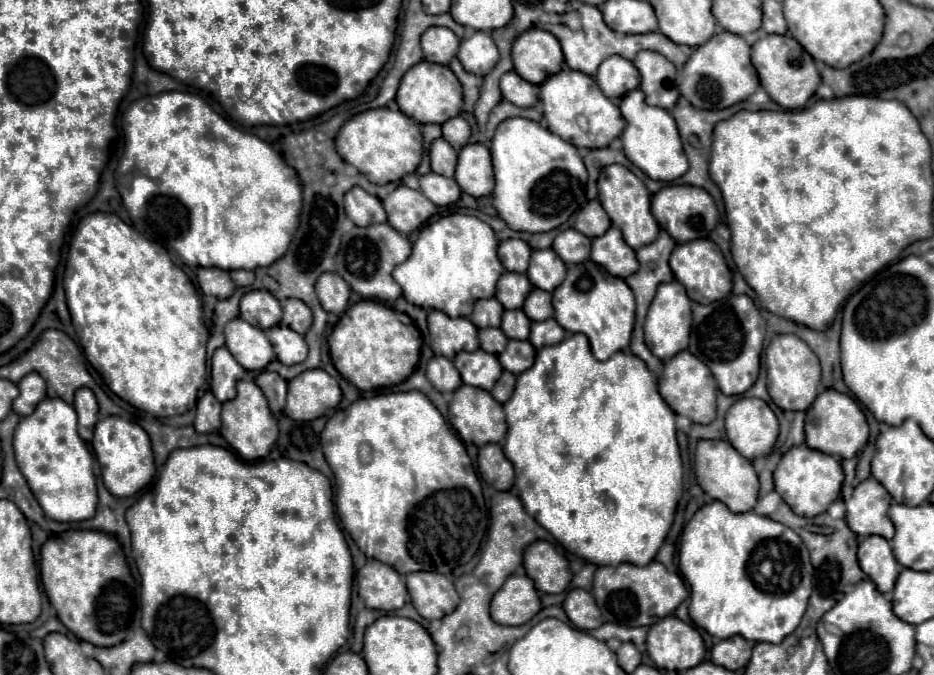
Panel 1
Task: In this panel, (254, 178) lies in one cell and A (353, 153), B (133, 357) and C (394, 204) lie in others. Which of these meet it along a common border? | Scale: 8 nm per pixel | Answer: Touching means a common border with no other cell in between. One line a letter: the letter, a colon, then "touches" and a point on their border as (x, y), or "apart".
A: apart
B: touches (149, 239)
C: apart

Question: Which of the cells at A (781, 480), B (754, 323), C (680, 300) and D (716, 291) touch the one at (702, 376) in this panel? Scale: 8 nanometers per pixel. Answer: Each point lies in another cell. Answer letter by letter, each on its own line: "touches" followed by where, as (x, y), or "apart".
A: apart
B: touches (705, 365)
C: touches (674, 355)
D: apart

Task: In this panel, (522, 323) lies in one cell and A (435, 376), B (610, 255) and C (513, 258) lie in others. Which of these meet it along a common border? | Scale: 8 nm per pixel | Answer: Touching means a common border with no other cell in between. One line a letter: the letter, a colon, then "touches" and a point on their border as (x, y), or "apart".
A: apart
B: apart
C: apart

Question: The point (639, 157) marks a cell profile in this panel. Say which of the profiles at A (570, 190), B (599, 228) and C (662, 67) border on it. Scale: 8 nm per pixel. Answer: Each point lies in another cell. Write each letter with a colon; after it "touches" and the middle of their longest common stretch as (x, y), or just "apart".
A: apart
B: apart
C: touches (652, 104)

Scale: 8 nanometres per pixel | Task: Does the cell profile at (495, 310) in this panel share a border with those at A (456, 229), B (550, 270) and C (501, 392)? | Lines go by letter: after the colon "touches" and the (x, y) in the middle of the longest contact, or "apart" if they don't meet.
A: touches (476, 302)
B: apart
C: apart

